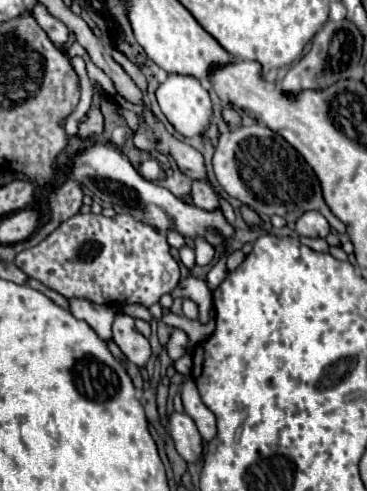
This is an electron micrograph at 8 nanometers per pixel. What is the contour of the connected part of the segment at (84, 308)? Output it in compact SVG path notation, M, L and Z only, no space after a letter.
M70 299L70 311L76 319L86 321L102 341L112 339L112 321L116 311L110 305L96 305L86 299Z

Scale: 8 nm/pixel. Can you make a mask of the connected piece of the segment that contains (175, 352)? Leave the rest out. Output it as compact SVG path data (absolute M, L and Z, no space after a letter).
M174 329L174 331L170 333L168 345L166 345L168 357L170 357L172 361L176 361L178 357L184 355L184 347L186 347L186 345L188 345L188 337L186 337L186 333L180 331L180 329Z

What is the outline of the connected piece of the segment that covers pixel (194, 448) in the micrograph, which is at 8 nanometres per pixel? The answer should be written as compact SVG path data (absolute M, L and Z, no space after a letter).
M172 413L168 421L168 431L176 451L186 463L194 463L202 455L202 437L194 421L186 413Z

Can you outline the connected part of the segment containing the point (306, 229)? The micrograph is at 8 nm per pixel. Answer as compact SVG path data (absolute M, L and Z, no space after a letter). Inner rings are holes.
M306 211L296 221L296 231L302 237L326 237L330 233L328 221L318 211Z

